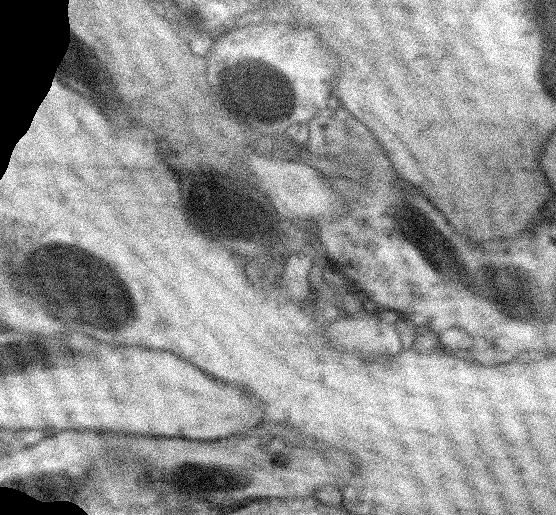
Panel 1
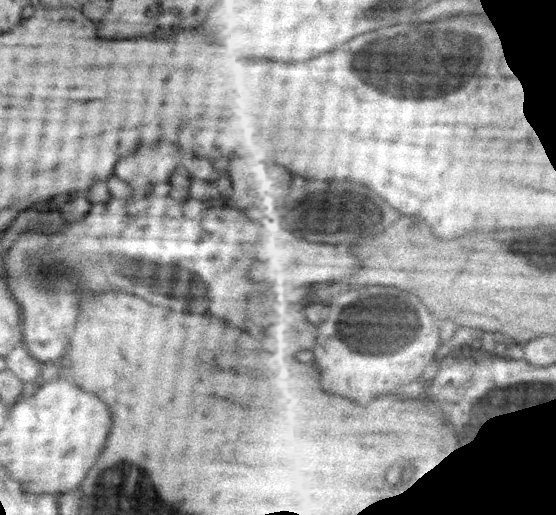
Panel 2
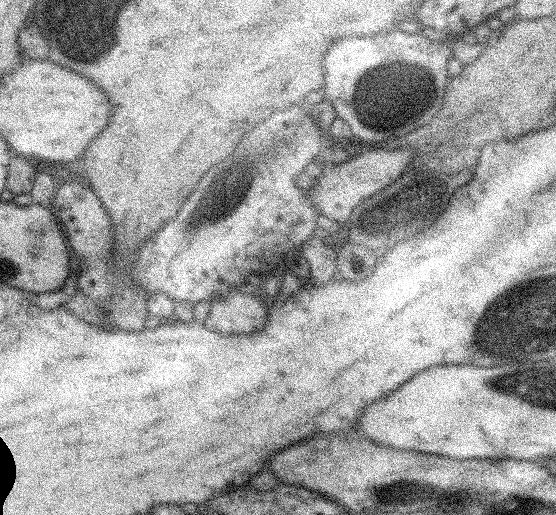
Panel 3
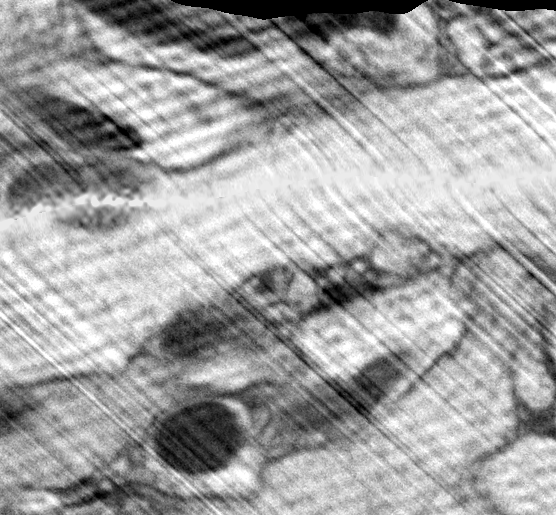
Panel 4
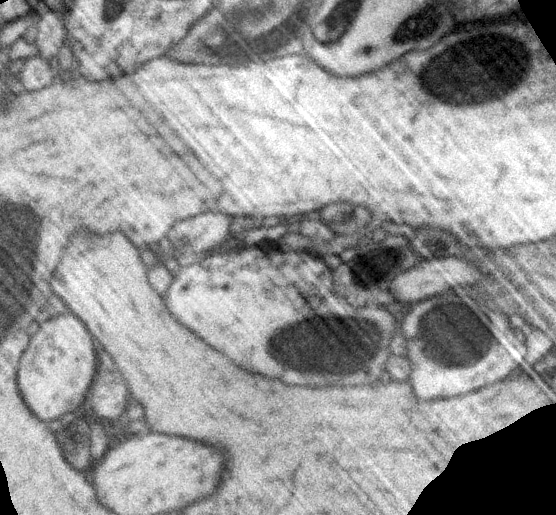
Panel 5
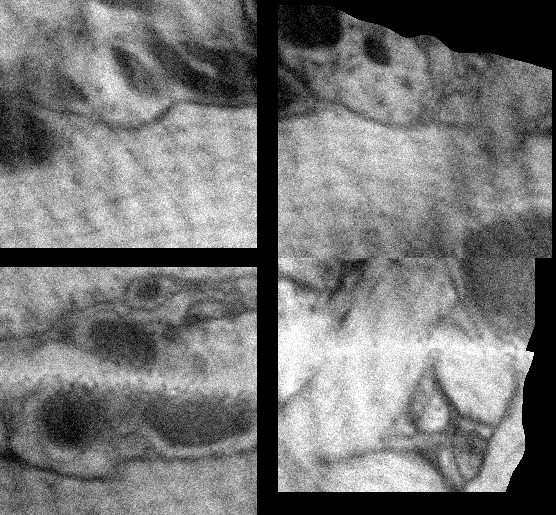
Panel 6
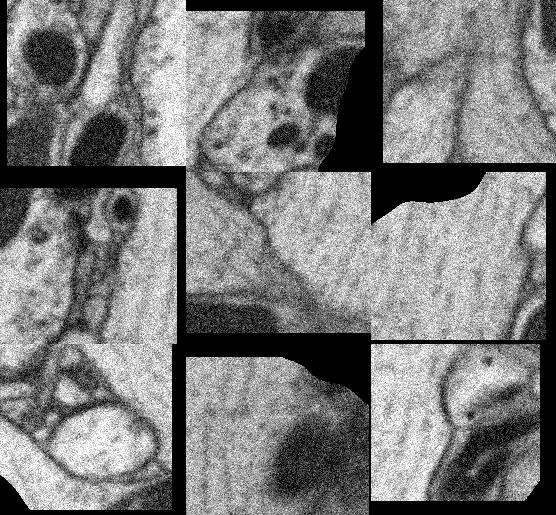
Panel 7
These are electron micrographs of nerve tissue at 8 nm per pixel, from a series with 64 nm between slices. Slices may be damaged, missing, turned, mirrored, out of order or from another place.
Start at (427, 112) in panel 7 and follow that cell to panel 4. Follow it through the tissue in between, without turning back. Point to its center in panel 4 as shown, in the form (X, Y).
(535, 478)

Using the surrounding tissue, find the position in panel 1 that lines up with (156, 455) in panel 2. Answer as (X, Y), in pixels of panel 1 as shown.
(521, 86)

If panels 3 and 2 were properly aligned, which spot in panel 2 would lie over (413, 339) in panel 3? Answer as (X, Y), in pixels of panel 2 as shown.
(298, 94)

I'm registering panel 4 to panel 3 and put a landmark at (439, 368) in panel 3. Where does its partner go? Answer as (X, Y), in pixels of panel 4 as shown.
(183, 167)

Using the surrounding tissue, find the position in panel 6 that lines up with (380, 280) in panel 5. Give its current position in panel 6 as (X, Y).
(125, 360)

